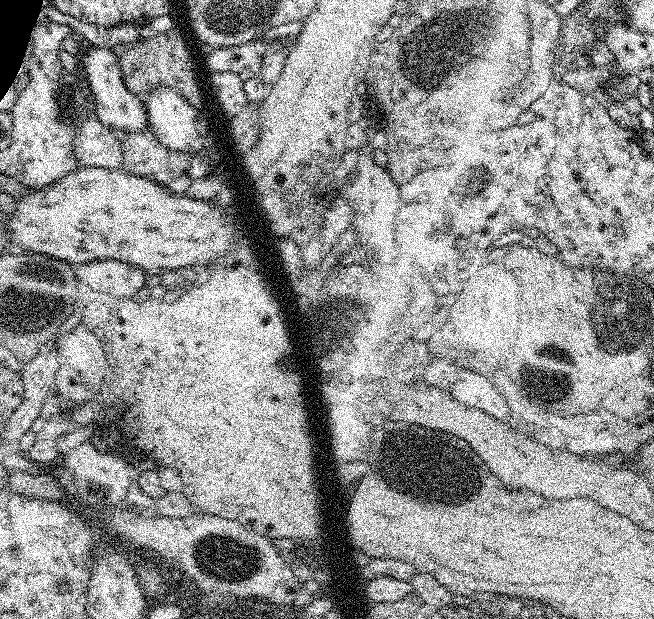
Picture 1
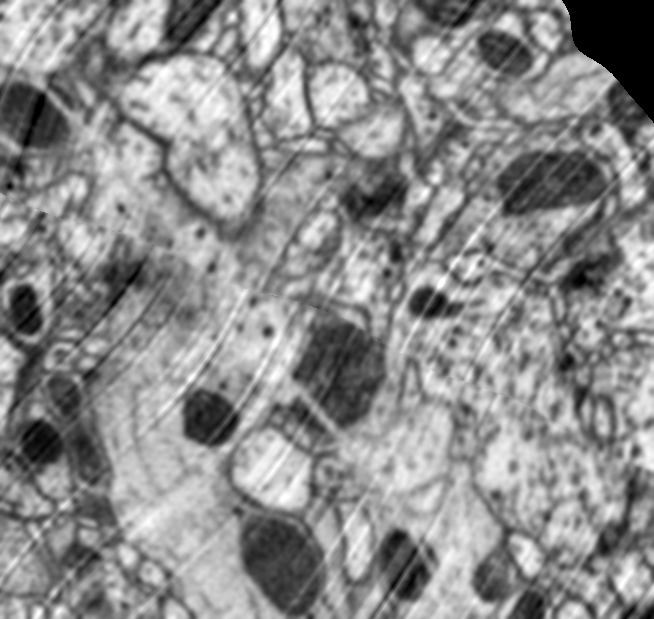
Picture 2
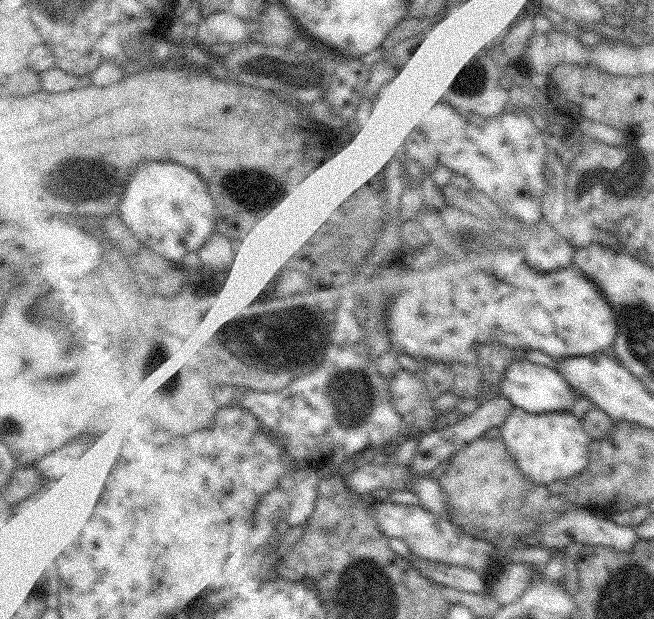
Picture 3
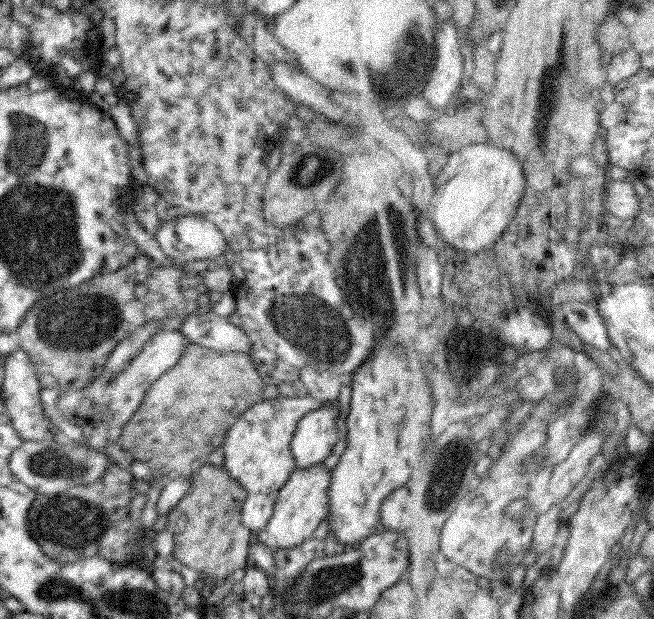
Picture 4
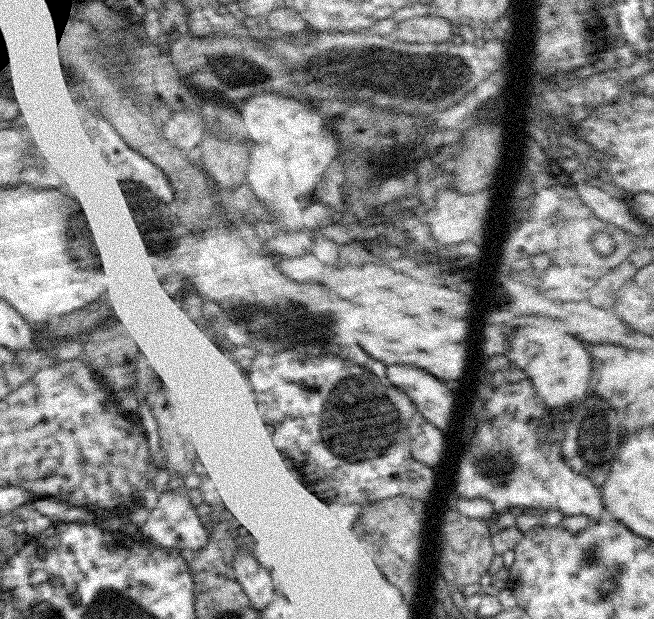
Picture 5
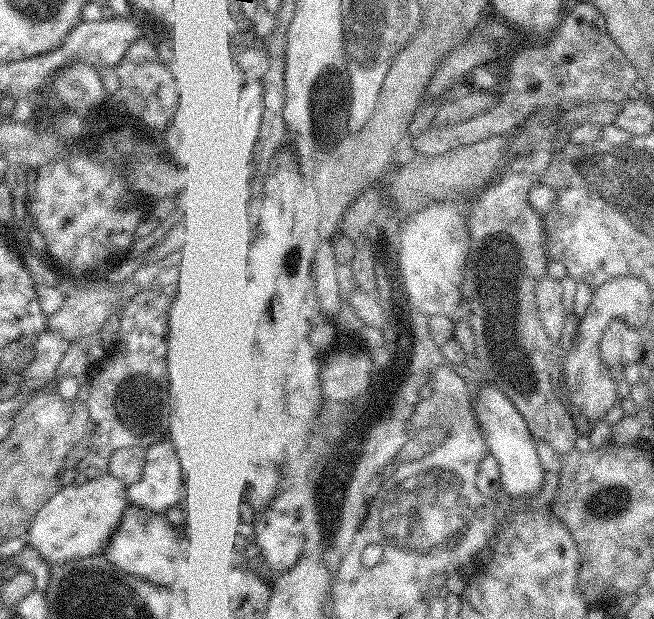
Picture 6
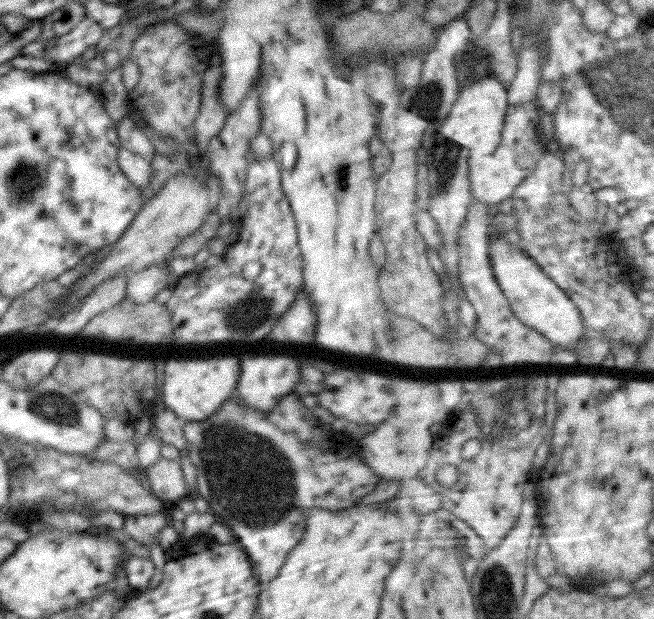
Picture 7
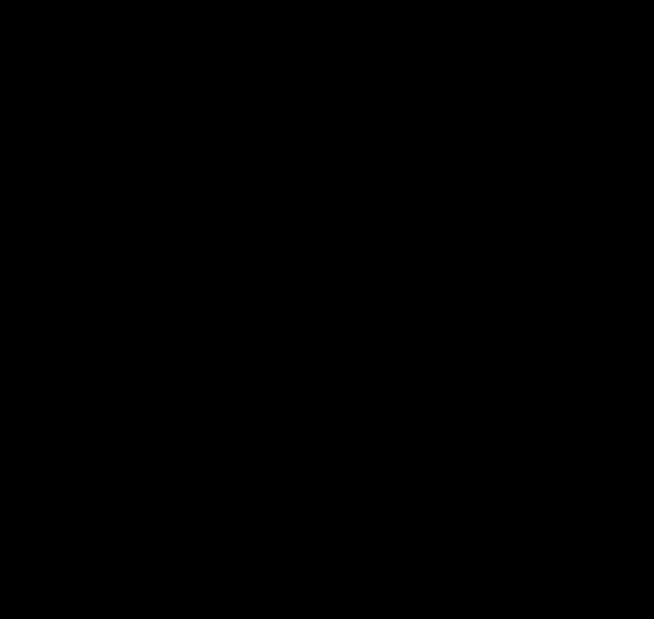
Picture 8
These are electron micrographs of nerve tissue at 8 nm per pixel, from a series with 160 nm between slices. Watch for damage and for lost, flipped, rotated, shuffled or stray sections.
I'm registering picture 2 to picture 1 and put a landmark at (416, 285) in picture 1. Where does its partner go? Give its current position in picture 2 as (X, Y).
(410, 375)

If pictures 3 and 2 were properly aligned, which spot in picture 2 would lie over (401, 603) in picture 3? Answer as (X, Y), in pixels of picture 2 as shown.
(519, 153)

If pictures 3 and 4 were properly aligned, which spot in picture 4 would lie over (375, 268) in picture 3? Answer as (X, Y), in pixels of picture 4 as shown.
(434, 395)

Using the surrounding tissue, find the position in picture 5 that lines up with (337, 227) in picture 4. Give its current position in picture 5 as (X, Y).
(270, 339)

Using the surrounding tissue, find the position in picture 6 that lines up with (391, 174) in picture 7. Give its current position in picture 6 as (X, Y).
(340, 275)

